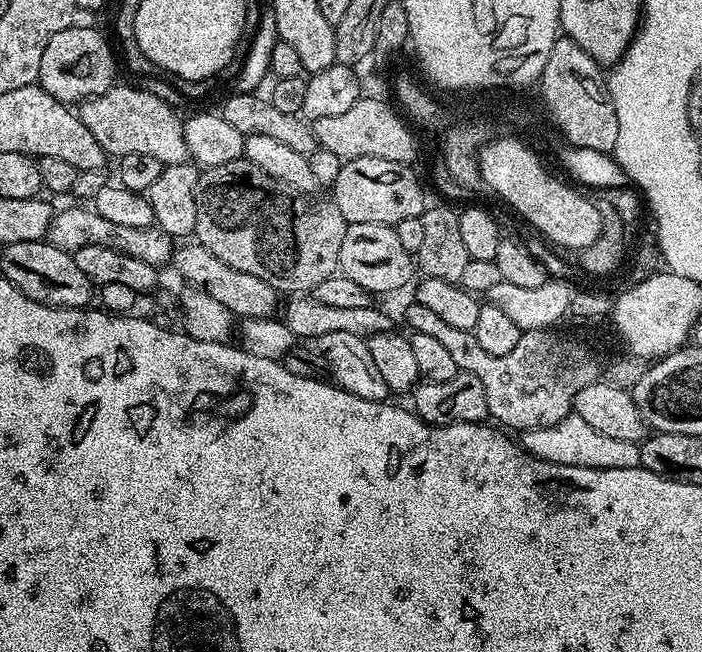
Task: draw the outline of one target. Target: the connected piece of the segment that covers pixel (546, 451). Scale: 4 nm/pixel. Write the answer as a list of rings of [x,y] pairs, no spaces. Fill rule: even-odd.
[[[574,414],[554,422],[554,426],[542,426],[526,430],[522,434],[522,447],[525,452],[540,460],[549,460],[566,466],[586,466],[587,468],[638,468],[640,467],[640,444],[626,442],[622,438],[610,438],[594,430],[583,418]]]

